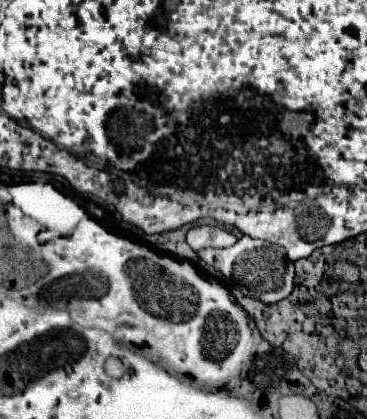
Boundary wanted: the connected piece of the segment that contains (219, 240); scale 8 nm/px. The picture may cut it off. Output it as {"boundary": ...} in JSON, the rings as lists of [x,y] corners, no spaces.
{"boundary":[[[194,226],[188,230],[186,234],[186,242],[194,248],[194,250],[202,250],[202,248],[228,248],[236,242],[238,238],[218,226]]]}

